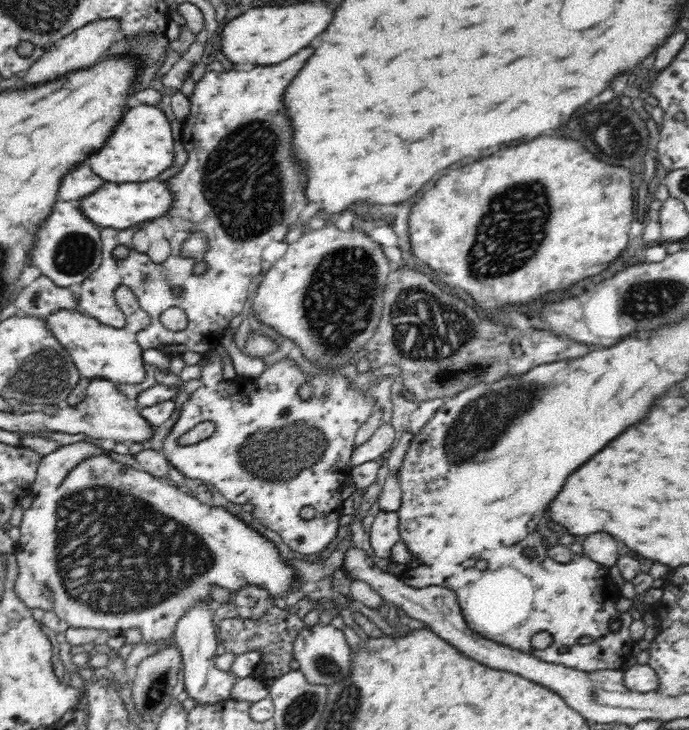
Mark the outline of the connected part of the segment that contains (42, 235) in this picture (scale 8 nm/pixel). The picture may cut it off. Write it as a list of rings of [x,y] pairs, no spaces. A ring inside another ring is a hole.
[[[60,198],[53,202],[41,223],[38,224],[31,247],[27,250],[27,264],[36,266],[40,276],[49,278],[60,288],[84,282],[101,263],[100,228],[92,225],[79,211],[76,201]]]

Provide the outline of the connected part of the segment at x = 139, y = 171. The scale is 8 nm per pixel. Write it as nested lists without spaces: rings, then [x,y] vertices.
[[[138,104],[124,110],[120,122],[114,126],[102,148],[88,156],[88,167],[96,176],[108,182],[144,182],[154,179],[174,163],[176,152],[170,123],[156,105]]]

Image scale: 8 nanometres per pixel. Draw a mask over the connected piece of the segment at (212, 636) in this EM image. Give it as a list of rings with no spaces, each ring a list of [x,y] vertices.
[[[201,603],[189,609],[187,614],[176,624],[174,642],[180,649],[181,663],[183,664],[183,691],[188,700],[192,700],[196,707],[208,707],[216,702],[227,700],[236,678],[229,672],[220,670],[213,657],[218,654],[216,632],[212,626],[214,607]]]

